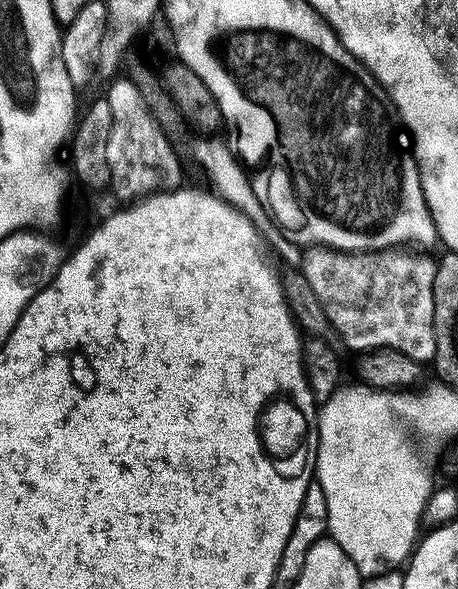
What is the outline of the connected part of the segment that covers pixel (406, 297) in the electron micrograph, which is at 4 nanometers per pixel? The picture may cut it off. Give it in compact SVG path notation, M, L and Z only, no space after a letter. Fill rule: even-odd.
M315 247L304 256L302 271L310 290L318 294L322 310L332 323L333 333L341 336L352 348L371 350L393 348L421 362L436 359L434 338L434 274L436 260L424 256L410 256L406 250L381 250L378 252L338 252Z

